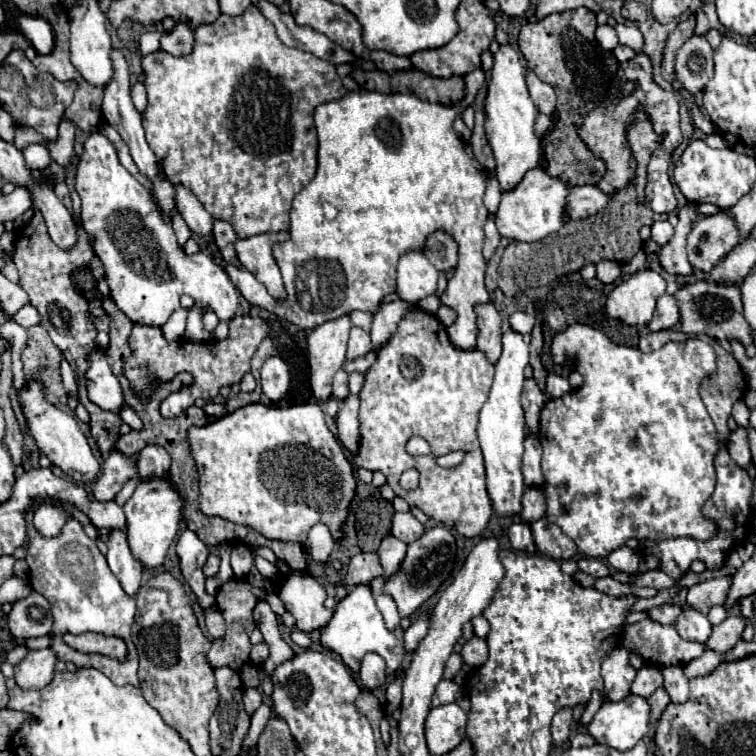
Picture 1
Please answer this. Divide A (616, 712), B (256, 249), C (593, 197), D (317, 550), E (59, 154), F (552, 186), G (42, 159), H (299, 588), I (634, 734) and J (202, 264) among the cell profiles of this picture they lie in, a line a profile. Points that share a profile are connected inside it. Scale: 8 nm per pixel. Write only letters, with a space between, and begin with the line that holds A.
A I
B
C
D
E
F
G
H
J

